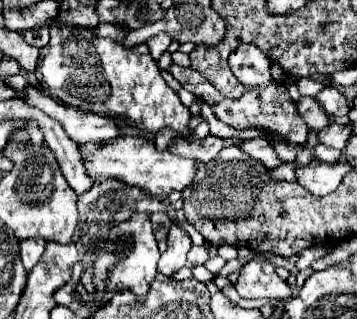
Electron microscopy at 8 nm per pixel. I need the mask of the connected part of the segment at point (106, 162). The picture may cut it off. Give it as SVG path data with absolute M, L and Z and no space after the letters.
M120 135L110 141L90 141L78 147L82 155L84 169L92 181L106 181L106 179L118 179L126 185L140 187L152 197L166 197L170 191L182 191L190 185L194 171L198 167L196 161L186 157L176 157L168 151L160 153L156 151L154 143L146 137L128 137Z

